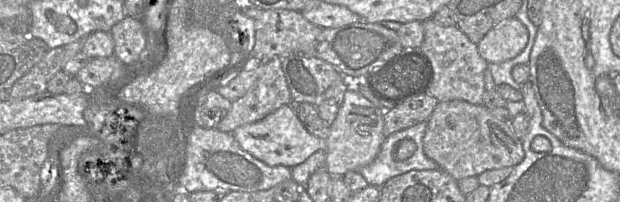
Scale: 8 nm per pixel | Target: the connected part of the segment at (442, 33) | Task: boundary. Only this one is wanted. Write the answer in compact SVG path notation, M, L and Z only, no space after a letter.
M433 19L422 22L424 41L420 50L429 58L433 67L433 78L427 93L438 101L464 100L471 104L483 104L486 92L484 73L489 63L479 54L477 45L455 26L442 26Z

